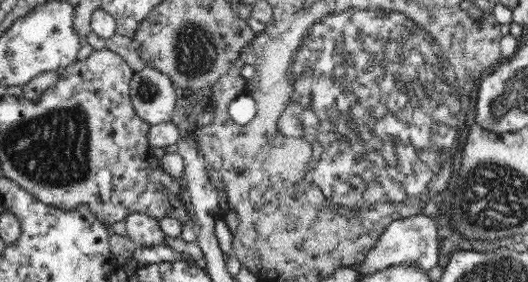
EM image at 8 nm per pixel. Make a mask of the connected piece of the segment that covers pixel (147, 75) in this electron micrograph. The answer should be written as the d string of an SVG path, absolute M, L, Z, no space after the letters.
M146 66L131 79L135 112L151 126L171 121L176 107L176 87L168 74Z

